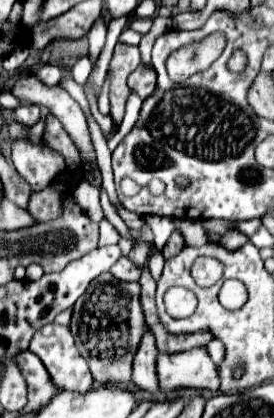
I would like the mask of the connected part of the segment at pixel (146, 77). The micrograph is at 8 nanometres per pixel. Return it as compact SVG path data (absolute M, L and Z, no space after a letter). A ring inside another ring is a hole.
M141 63L131 75L129 75L129 87L135 89L141 99L149 97L155 89L155 69L151 65L145 65Z

